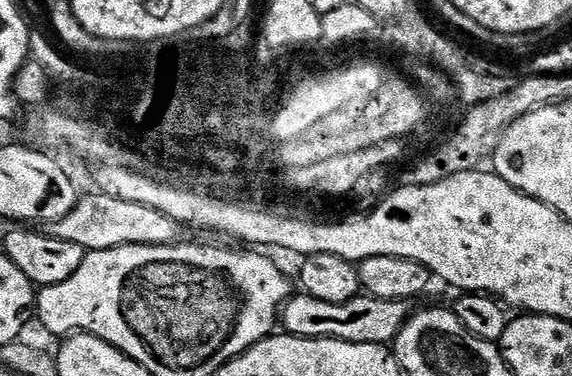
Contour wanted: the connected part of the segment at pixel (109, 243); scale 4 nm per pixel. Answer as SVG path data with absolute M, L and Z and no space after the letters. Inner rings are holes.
M97 194L97 196L81 195L76 201L74 210L66 214L66 218L51 221L47 225L46 232L54 238L74 242L88 252L97 252L121 248L124 244L170 244L181 239L182 228L175 220L150 206Z

